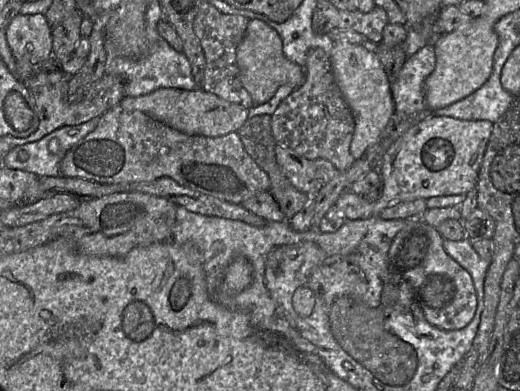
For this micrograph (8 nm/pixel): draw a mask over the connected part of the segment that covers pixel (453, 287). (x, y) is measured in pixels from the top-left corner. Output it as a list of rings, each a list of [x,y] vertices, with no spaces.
[[[421,218],[408,219],[394,237],[388,252],[388,268],[409,284],[415,302],[432,326],[458,330],[472,320],[477,298],[470,275],[444,251],[443,238],[436,228]]]

